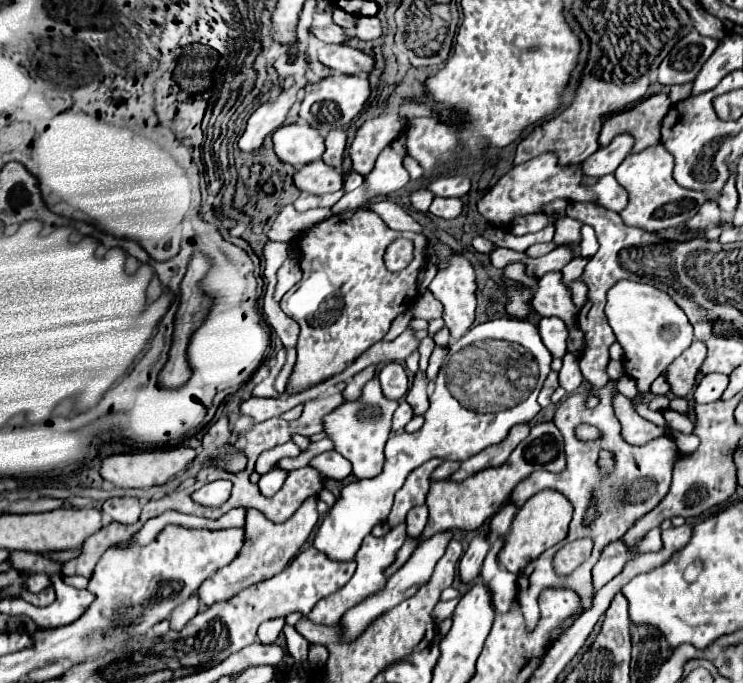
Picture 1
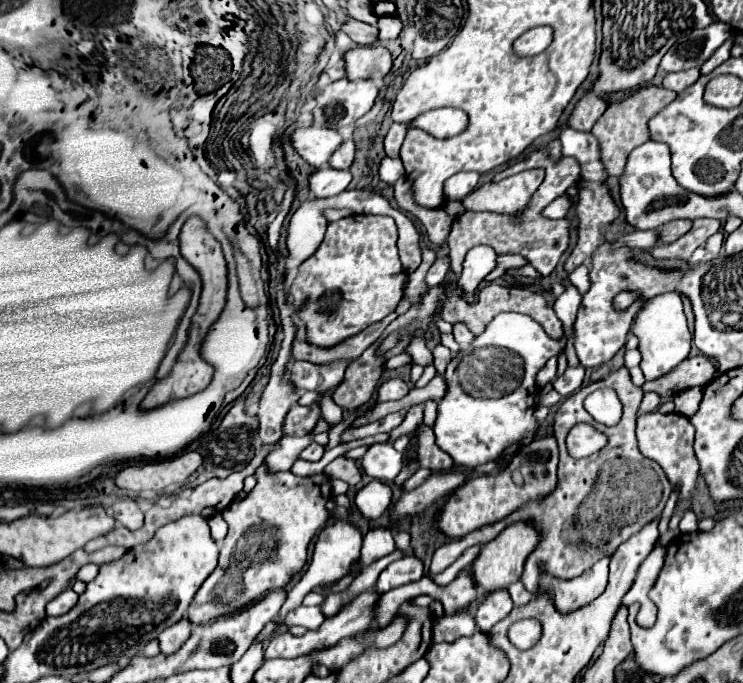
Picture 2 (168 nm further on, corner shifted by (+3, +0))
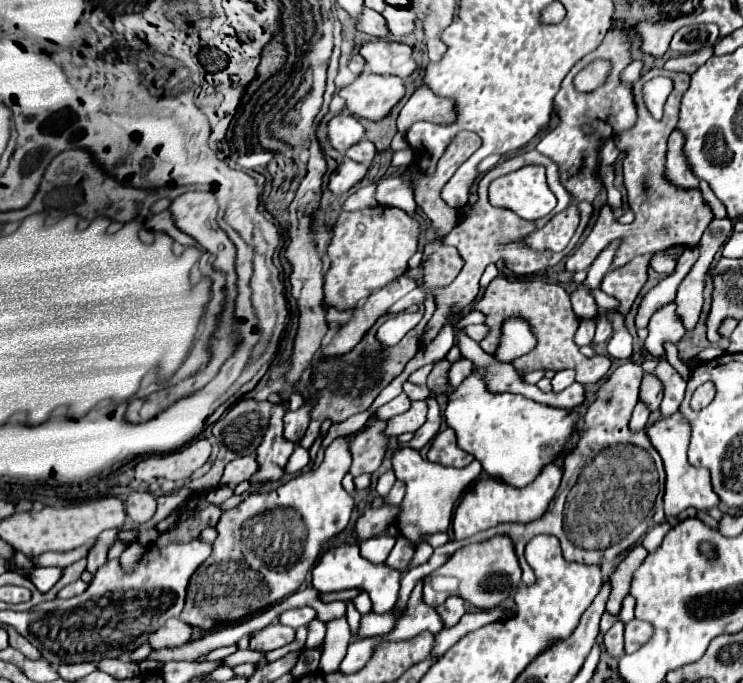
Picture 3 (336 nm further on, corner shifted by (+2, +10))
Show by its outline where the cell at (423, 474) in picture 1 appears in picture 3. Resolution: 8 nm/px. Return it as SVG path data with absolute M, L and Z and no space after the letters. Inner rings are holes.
M451 428L441 430L433 438L431 448L427 452L427 458L431 462L443 464L443 466L453 466L453 468L465 468L465 466L469 466L473 462L471 454L457 448L457 442L455 442L455 436L453 436Z

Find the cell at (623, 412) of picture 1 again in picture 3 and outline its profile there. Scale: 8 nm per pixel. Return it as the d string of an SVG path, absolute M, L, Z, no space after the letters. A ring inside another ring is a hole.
M675 412L671 416L659 416L647 426L647 438L651 440L653 448L663 456L665 472L667 472L667 482L665 482L665 514L667 516L677 516L687 508L713 508L719 504L717 494L711 488L709 472L705 468L695 468L687 460L687 444L689 444L689 422L681 412Z

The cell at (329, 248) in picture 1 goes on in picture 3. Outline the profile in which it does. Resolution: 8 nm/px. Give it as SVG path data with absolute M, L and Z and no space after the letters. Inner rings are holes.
M373 206L357 212L341 212L331 232L333 236L327 246L331 264L323 278L323 306L335 310L355 310L357 304L367 300L375 290L407 272L407 262L417 252L419 222L399 208Z

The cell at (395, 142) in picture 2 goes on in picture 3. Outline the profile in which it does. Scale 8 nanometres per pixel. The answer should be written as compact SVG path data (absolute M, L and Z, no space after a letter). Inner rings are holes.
M417 88L415 94L407 100L397 118L397 130L405 134L413 122L425 120L436 124L449 124L457 118L457 104L451 98L441 98L427 88Z

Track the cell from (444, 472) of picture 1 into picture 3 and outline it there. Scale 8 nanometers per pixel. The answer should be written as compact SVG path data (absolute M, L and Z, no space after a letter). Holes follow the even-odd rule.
M397 480L395 486L391 488L389 496L387 496L387 502L391 502L391 504L399 504L399 502L403 500L403 496L405 496L405 482Z

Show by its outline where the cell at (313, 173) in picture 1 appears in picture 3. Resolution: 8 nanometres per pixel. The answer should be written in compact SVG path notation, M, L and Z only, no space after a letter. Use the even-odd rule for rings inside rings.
M345 160L341 162L335 172L329 176L329 190L333 194L343 194L347 192L357 180L361 180L367 172L365 164L357 164L353 160Z

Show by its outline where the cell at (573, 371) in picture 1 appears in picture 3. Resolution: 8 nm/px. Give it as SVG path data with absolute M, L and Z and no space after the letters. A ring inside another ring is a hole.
M561 370L555 374L555 378L551 380L553 384L553 392L561 392L565 390L567 386L571 386L575 382L575 372L573 370Z

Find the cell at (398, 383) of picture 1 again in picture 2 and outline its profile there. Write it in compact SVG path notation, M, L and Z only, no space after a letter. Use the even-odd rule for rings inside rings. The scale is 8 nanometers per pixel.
M386 380L380 384L378 388L378 402L386 402L386 400L400 400L408 394L408 386L404 380Z

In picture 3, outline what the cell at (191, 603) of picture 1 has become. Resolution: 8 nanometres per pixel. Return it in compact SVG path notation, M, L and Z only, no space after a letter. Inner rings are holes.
M173 618L173 620L167 620L165 626L161 626L157 632L153 632L149 636L149 644L155 650L159 650L159 648L177 648L177 646L189 642L191 634L193 634L193 628L189 624L185 624L179 618Z

